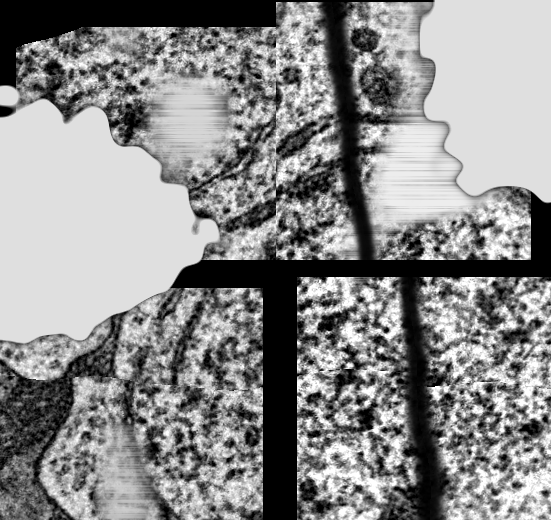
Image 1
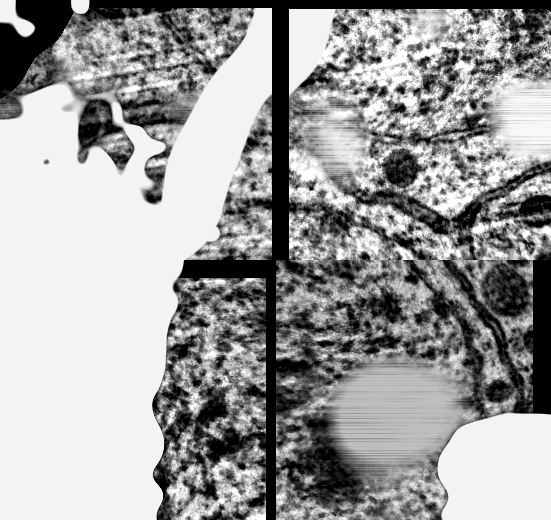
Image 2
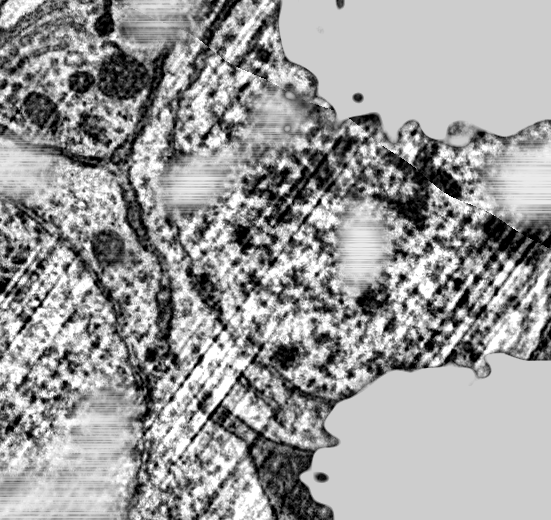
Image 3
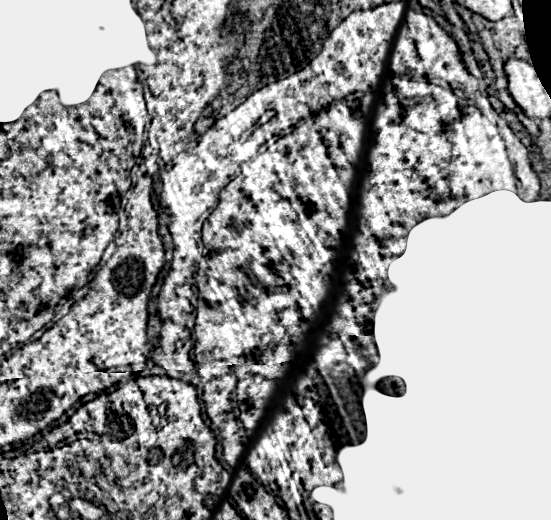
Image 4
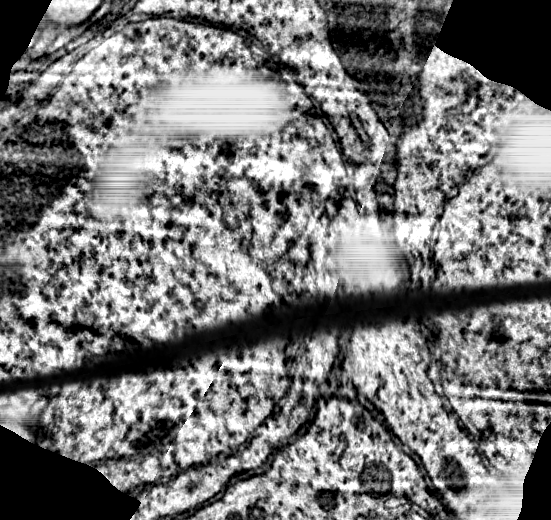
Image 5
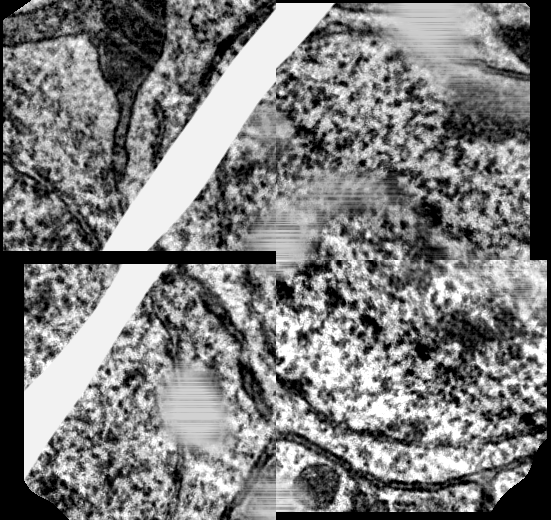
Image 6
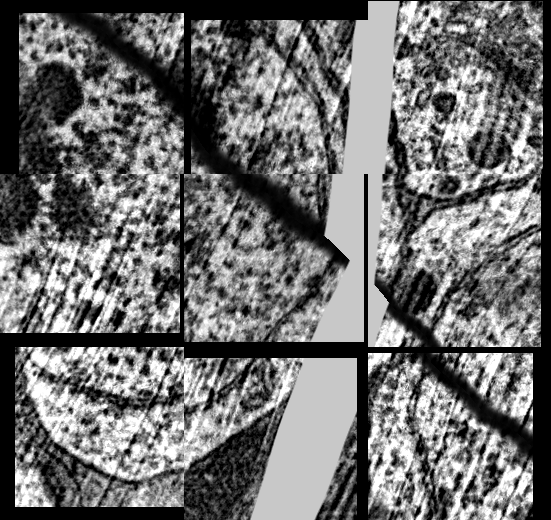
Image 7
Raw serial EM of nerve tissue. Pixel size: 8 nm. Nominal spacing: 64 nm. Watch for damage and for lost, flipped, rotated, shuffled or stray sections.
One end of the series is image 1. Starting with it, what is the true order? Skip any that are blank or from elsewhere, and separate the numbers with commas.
1, 6, 3, 2, 4, 5, 7

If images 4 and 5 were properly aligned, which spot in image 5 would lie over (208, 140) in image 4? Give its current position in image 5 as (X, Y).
(371, 210)

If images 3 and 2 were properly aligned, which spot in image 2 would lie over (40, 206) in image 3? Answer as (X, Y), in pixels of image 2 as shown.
(475, 141)

